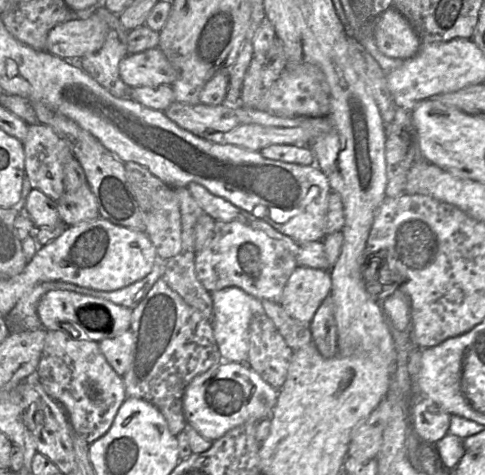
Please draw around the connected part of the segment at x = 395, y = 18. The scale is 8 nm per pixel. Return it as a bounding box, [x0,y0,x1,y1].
[373,7,421,60]

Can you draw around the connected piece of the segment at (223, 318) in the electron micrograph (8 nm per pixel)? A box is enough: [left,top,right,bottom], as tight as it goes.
[210,286,265,364]

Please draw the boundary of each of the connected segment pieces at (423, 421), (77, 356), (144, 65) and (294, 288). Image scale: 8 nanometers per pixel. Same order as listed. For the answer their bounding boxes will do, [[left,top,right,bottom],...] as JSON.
[[412,397,451,444],[36,330,127,444],[119,48,178,88],[279,265,330,324]]

